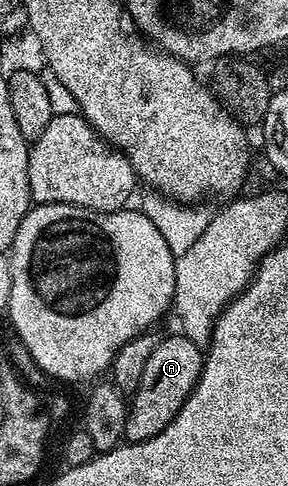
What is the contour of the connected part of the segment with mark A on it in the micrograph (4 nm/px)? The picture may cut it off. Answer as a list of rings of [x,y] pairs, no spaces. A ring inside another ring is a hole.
[[[175,333],[168,339],[160,338],[157,349],[153,349],[145,365],[145,373],[141,373],[141,381],[137,385],[135,394],[129,399],[129,410],[123,431],[126,442],[149,441],[157,437],[157,433],[161,433],[161,429],[165,429],[169,421],[177,417],[181,405],[185,405],[185,401],[193,393],[201,377],[204,358],[201,347],[182,333]]]

